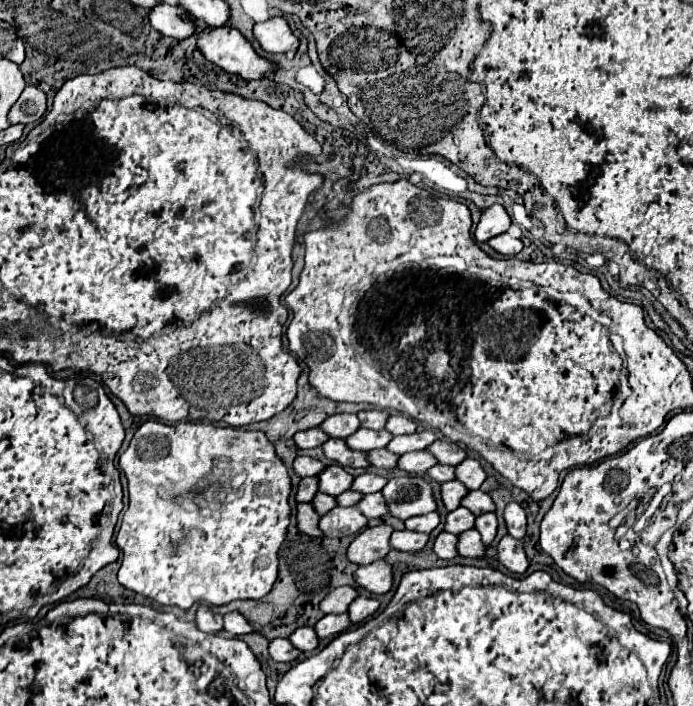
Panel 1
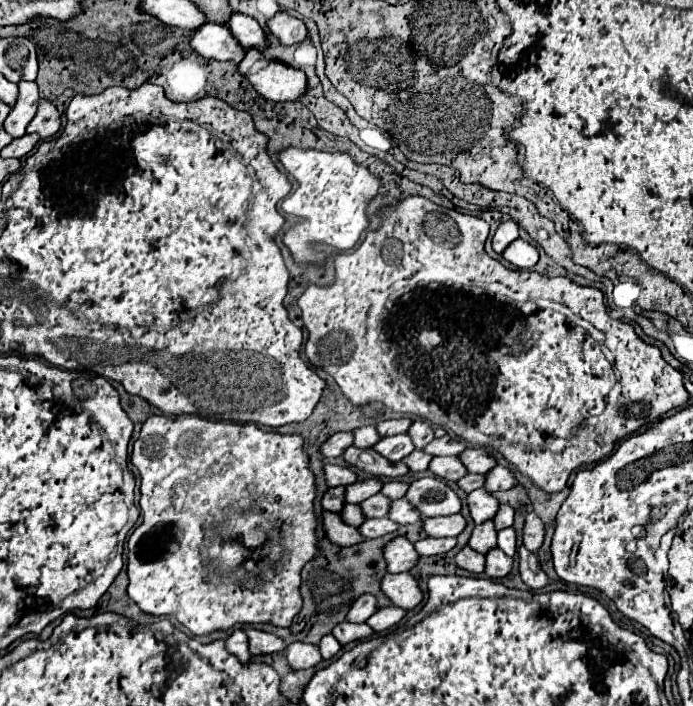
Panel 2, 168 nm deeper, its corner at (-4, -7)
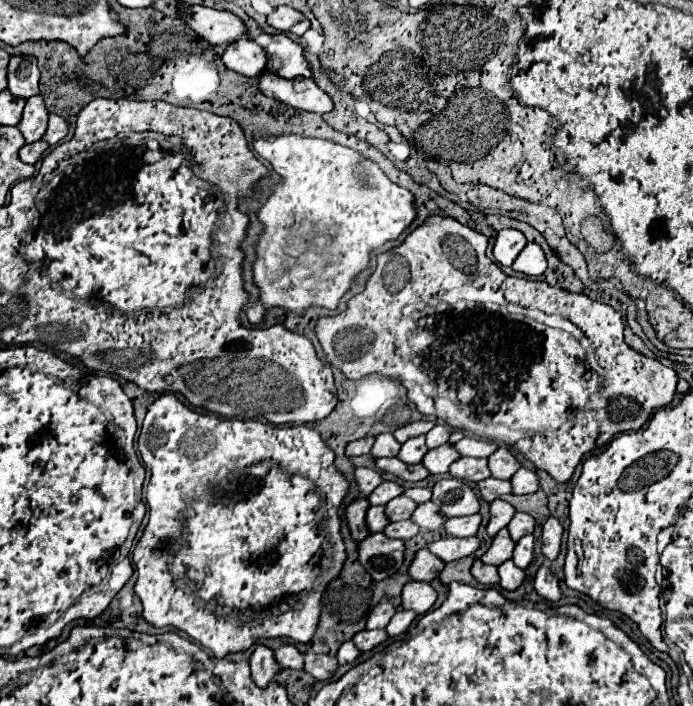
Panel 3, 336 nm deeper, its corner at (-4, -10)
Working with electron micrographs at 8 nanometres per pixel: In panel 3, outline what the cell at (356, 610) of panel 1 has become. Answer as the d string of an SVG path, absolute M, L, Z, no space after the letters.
M400 610L400 612L396 612L396 614L390 618L390 624L386 626L388 636L398 636L398 634L406 632L408 626L410 626L410 622L412 622L414 618L416 618L416 614L414 614L412 610Z

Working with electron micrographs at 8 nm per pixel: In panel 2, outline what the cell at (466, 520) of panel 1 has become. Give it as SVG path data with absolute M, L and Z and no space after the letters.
M486 521L482 525L476 525L472 537L470 537L470 547L482 555L486 555L490 549L498 547L496 545L496 537L498 537L498 531L494 527L494 521Z

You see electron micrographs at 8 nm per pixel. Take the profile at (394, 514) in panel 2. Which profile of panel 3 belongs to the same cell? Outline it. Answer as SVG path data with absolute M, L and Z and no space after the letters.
M432 502L418 504L416 510L414 510L414 514L410 516L410 520L414 524L418 524L420 530L438 530L446 522L446 518L438 512L438 506L434 506Z

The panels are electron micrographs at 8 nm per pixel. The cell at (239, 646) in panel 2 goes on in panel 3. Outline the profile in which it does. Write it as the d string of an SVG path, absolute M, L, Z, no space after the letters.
M258 644L254 648L248 662L250 662L254 684L258 684L262 688L266 688L266 684L270 684L274 680L274 674L280 670L280 666L274 660L272 650L268 646L262 646L262 644Z

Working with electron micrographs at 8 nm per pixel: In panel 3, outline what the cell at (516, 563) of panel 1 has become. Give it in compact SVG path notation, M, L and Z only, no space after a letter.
M542 564L540 568L538 568L538 572L536 572L536 578L534 578L534 588L536 588L536 592L542 596L542 598L546 598L546 600L550 600L550 602L556 602L556 600L560 600L560 588L558 588L558 580L552 576L552 572L550 572L550 568L546 566L546 564Z

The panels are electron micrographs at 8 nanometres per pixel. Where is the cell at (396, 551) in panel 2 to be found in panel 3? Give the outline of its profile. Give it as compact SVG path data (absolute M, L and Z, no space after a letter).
M426 548L418 550L408 566L408 574L412 580L422 580L422 582L430 582L438 576L438 572L444 568L444 562L438 560L432 552L428 552Z

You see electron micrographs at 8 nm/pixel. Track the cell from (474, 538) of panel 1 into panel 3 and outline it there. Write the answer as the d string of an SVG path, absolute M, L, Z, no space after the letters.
M506 560L498 566L498 576L500 576L500 586L506 590L516 590L524 580L524 572L512 560Z

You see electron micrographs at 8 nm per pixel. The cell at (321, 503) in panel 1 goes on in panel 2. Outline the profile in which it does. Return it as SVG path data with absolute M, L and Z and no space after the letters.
M346 503L346 507L344 507L340 517L348 525L362 525L362 521L366 519L364 513L362 513L362 507L360 505L350 505L350 503Z

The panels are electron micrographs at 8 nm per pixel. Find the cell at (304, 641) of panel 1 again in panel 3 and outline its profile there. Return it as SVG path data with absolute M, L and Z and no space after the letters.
M342 642L336 652L336 658L338 658L338 664L348 664L348 662L356 660L358 654L360 654L360 650L352 642Z

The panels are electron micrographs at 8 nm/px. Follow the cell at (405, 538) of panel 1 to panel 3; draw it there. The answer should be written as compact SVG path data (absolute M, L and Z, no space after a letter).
M442 538L442 540L436 540L436 542L430 542L426 548L438 556L440 560L444 562L452 562L452 560L460 560L468 554L472 554L476 548L480 546L478 538Z

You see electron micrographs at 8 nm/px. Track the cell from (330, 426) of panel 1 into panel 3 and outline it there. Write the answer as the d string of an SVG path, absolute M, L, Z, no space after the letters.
M380 434L380 436L376 436L370 454L374 458L378 458L378 456L396 456L398 448L400 448L400 442L396 442L392 434Z

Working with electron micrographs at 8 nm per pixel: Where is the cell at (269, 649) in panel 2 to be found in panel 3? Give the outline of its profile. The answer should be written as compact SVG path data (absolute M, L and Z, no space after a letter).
M282 644L280 648L274 650L274 658L282 668L292 668L292 670L302 670L302 654L292 646L292 644Z

